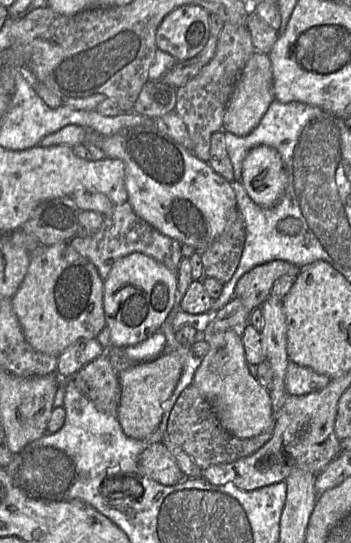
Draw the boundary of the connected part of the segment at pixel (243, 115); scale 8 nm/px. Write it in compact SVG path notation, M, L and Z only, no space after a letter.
M254 51L242 69L226 106L222 130L236 136L250 134L259 125L273 100L273 73L270 58L268 54Z

